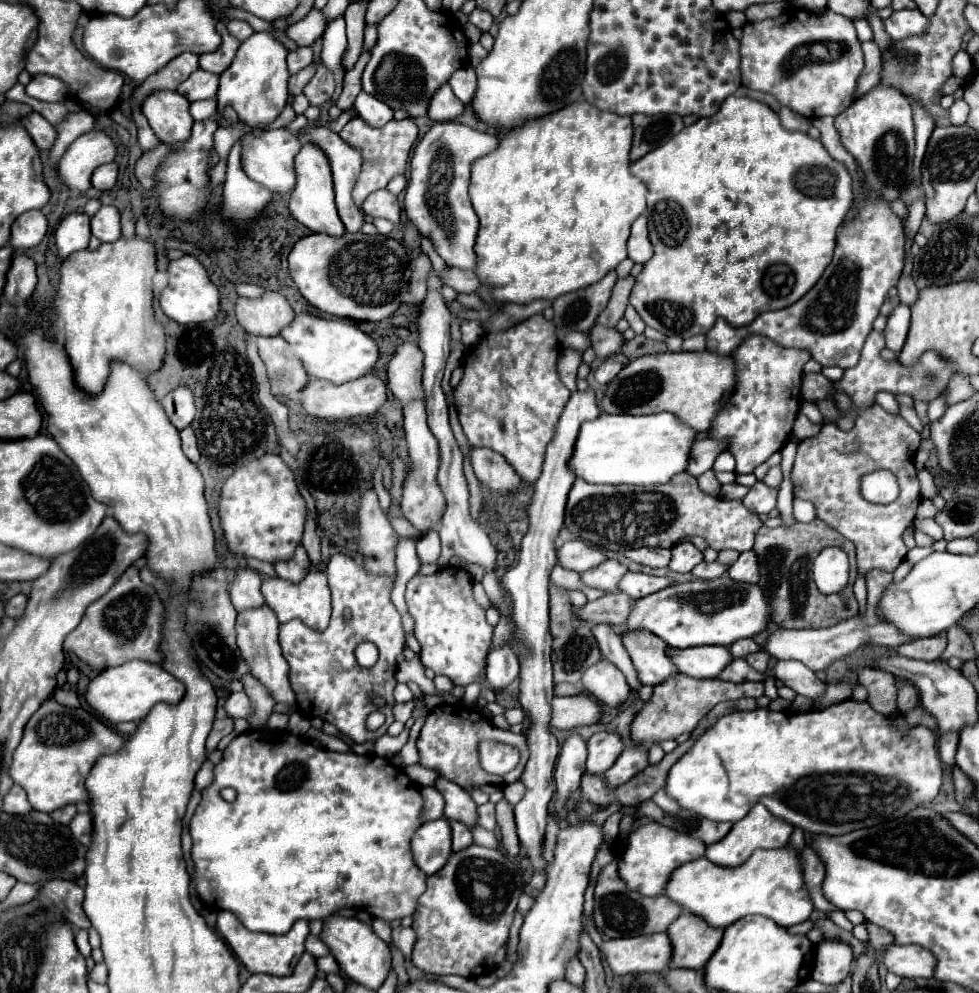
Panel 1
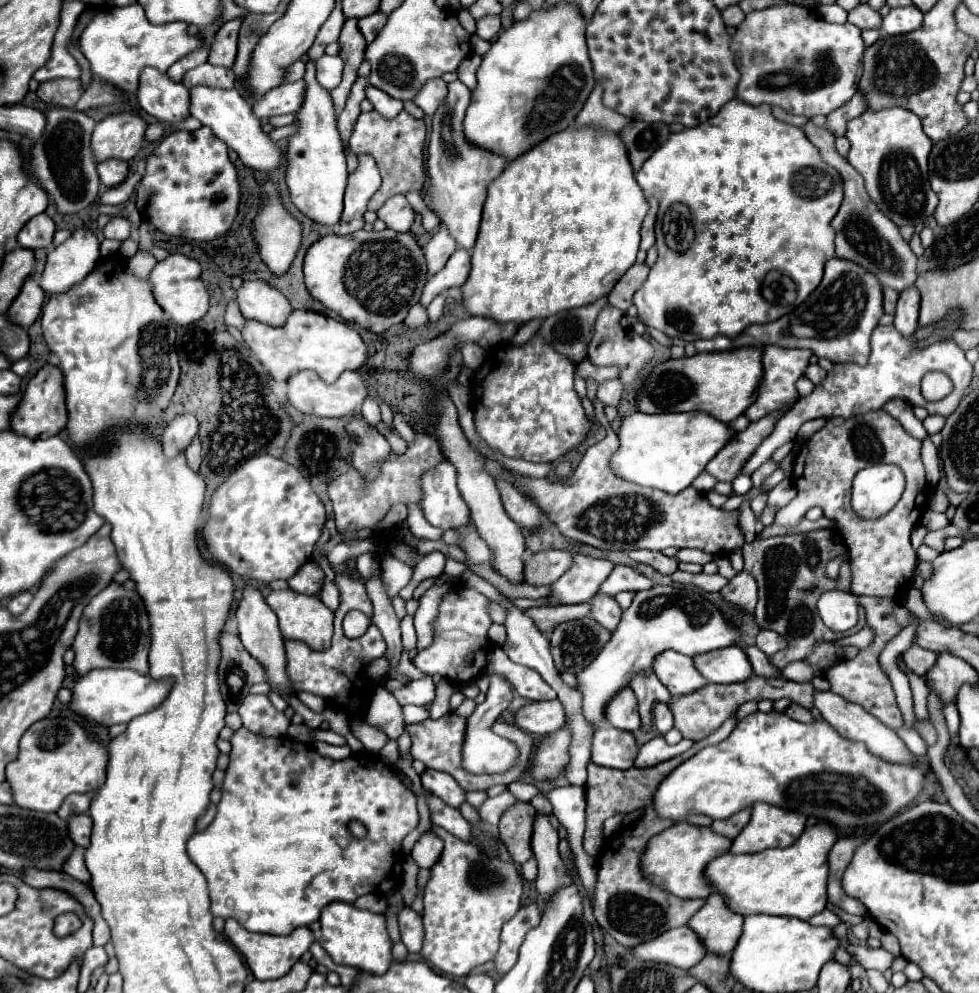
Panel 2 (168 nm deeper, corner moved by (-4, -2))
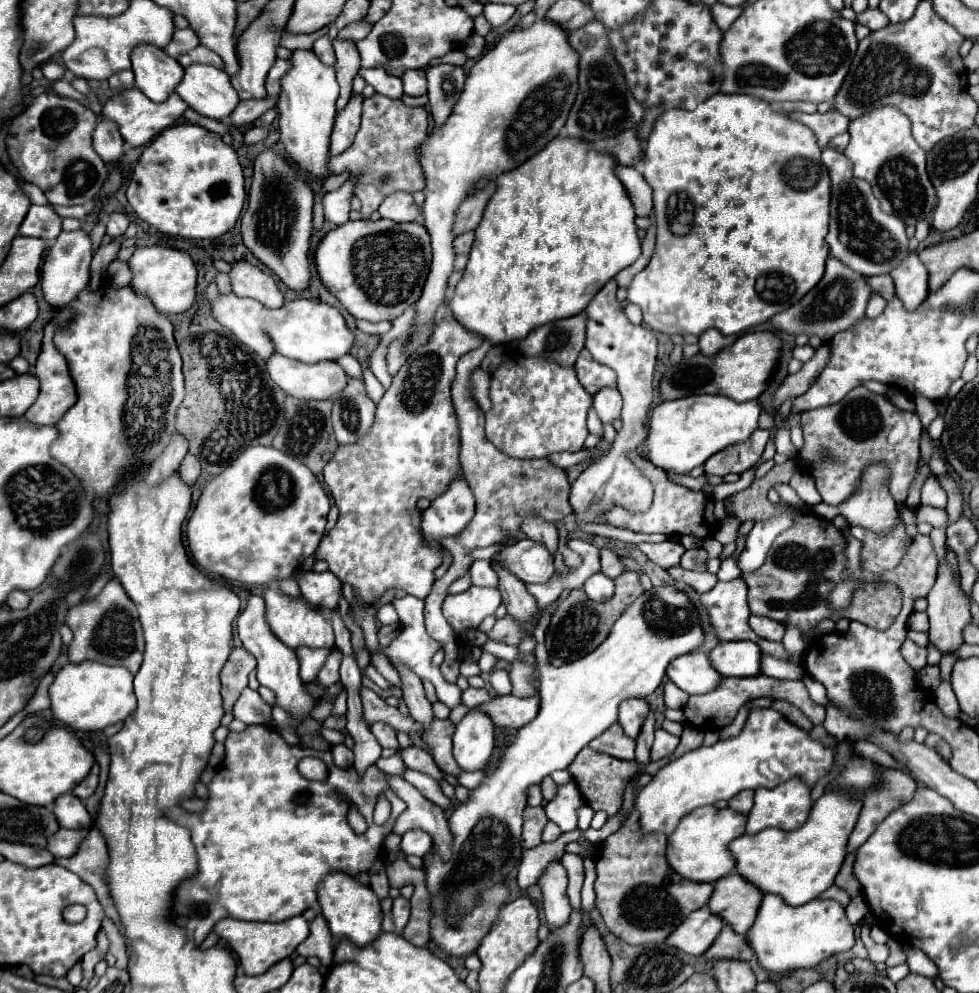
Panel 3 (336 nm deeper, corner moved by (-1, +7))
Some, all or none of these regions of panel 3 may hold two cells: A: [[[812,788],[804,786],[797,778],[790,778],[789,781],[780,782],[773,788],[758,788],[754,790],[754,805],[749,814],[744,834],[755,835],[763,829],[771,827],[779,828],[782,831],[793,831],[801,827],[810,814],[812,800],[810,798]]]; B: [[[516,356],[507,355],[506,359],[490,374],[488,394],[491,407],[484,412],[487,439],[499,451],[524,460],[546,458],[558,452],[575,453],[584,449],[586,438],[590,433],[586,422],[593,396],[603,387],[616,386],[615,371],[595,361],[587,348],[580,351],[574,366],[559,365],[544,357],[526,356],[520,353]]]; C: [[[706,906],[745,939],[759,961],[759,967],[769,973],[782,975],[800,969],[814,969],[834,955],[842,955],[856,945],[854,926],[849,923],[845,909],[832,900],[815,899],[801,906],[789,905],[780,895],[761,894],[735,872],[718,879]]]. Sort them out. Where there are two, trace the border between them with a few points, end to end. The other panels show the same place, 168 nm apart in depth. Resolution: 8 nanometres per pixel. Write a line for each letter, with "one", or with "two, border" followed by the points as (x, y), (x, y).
A: one
B: two, border (574, 366), (573, 368), (580, 384), (592, 396)
C: two, border (763, 896), (758, 905), (756, 915), (746, 930), (746, 934)

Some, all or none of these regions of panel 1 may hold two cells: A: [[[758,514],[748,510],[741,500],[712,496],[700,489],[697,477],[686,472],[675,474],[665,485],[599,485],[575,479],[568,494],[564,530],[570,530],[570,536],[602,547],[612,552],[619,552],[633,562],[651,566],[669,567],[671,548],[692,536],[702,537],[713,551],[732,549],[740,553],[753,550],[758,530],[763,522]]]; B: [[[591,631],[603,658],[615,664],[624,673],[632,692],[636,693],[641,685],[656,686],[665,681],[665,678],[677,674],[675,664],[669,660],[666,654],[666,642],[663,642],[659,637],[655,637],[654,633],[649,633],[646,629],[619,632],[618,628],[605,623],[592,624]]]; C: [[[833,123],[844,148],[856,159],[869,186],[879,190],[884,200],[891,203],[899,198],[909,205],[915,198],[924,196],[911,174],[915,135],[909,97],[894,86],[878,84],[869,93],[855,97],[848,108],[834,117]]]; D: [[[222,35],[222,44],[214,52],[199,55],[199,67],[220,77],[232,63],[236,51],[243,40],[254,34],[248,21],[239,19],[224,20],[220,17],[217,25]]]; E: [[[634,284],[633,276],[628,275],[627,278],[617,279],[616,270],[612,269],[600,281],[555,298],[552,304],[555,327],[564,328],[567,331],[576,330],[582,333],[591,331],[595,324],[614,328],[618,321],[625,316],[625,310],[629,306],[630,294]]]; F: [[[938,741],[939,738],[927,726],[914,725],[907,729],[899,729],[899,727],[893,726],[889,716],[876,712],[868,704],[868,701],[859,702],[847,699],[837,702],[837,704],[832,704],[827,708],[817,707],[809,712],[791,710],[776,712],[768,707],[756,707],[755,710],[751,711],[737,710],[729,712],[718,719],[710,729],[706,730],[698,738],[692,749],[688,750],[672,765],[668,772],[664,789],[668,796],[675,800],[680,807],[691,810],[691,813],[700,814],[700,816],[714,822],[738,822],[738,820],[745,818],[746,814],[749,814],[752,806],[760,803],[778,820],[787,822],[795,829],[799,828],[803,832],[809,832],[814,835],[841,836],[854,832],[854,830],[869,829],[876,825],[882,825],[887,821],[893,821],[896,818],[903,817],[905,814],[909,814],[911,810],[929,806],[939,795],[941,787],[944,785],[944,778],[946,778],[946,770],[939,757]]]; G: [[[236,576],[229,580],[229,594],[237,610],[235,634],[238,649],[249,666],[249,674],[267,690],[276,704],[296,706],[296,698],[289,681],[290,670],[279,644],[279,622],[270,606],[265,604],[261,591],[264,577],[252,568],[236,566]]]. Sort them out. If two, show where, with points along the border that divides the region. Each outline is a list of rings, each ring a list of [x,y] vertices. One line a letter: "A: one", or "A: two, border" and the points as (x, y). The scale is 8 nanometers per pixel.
A: two, border (670, 549), (660, 546), (643, 546), (629, 549), (625, 554)
B: two, border (619, 632), (618, 635), (621, 643), (629, 655), (636, 671), (636, 678), (641, 684)
C: one
D: two, border (226, 20), (224, 23), (225, 28), (240, 41)
E: two, border (617, 279), (611, 289), (605, 307), (597, 316), (597, 323)
F: one
G: two, border (264, 603), (254, 608), (244, 608), (237, 613)

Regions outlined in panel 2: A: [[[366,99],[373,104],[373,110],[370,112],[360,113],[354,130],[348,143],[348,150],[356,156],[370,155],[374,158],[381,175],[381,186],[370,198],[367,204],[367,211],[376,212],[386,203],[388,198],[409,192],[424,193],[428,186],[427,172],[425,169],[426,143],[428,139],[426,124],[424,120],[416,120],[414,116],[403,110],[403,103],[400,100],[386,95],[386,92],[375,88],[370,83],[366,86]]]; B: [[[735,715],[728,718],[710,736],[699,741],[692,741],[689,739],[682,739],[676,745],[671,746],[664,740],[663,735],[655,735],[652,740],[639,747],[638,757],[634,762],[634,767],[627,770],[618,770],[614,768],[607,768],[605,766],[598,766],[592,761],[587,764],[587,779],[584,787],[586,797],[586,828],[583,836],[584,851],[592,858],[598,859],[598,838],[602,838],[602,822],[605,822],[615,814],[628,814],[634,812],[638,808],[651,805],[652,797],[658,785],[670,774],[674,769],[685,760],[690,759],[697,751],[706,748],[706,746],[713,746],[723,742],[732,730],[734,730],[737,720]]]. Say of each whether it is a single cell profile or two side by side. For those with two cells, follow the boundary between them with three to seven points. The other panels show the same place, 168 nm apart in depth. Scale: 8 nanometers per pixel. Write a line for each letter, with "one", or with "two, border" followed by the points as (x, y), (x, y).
A: two, border (402, 108), (391, 118), (387, 118), (373, 110)
B: two, border (695, 741), (687, 750), (677, 756), (665, 759), (649, 767), (634, 767)

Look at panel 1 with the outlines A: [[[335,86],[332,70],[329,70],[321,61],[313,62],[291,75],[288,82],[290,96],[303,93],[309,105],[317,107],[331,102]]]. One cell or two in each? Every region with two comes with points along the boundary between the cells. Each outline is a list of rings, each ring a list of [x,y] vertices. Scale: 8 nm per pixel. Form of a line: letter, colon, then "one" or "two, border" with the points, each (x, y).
A: two, border (322, 64), (303, 86), (303, 92)

